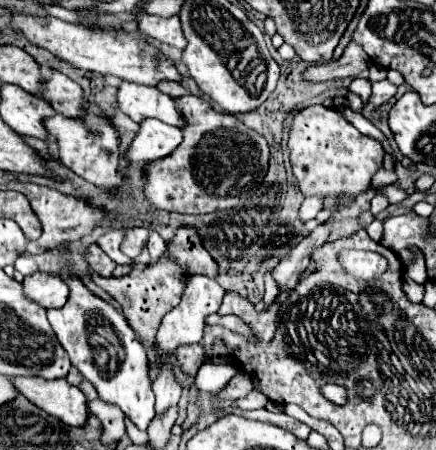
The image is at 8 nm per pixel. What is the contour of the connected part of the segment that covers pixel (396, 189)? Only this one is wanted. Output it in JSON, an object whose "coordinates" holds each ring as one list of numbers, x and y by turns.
{"coordinates":[[389,184,388,186,384,186,383,193,388,198,390,204,398,204,407,197,405,190,396,184]]}

